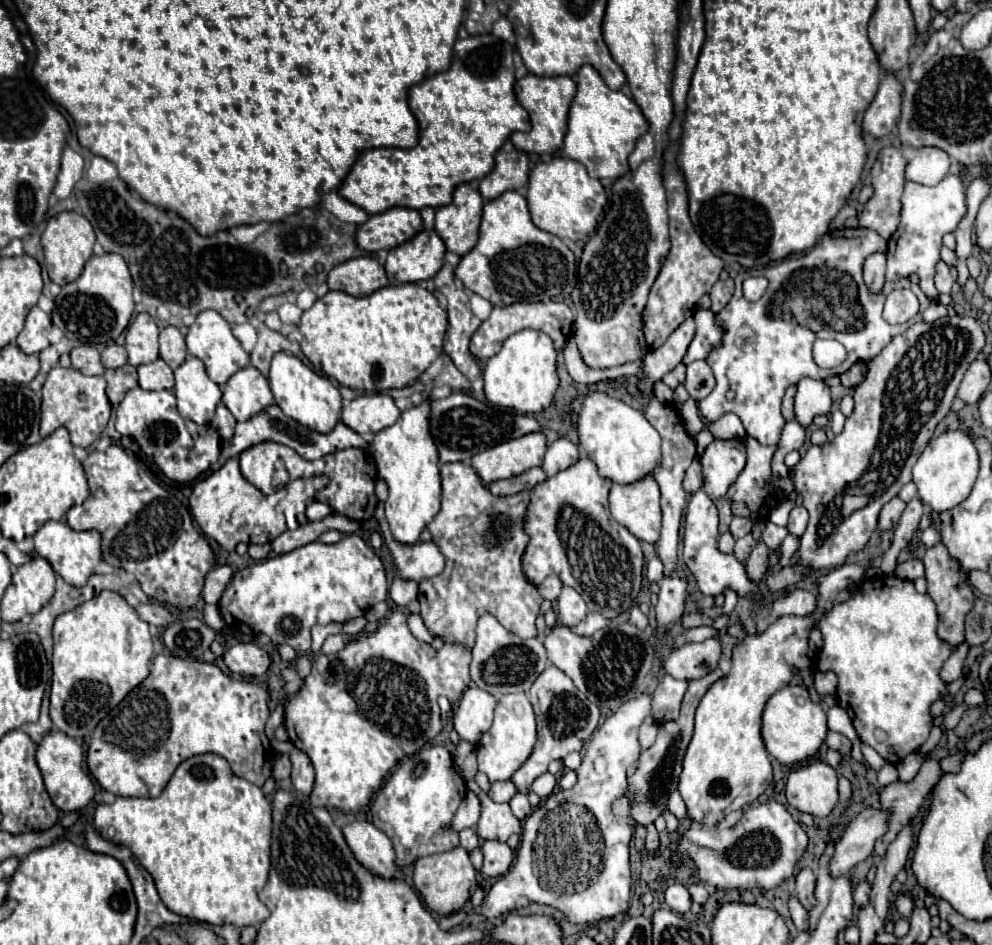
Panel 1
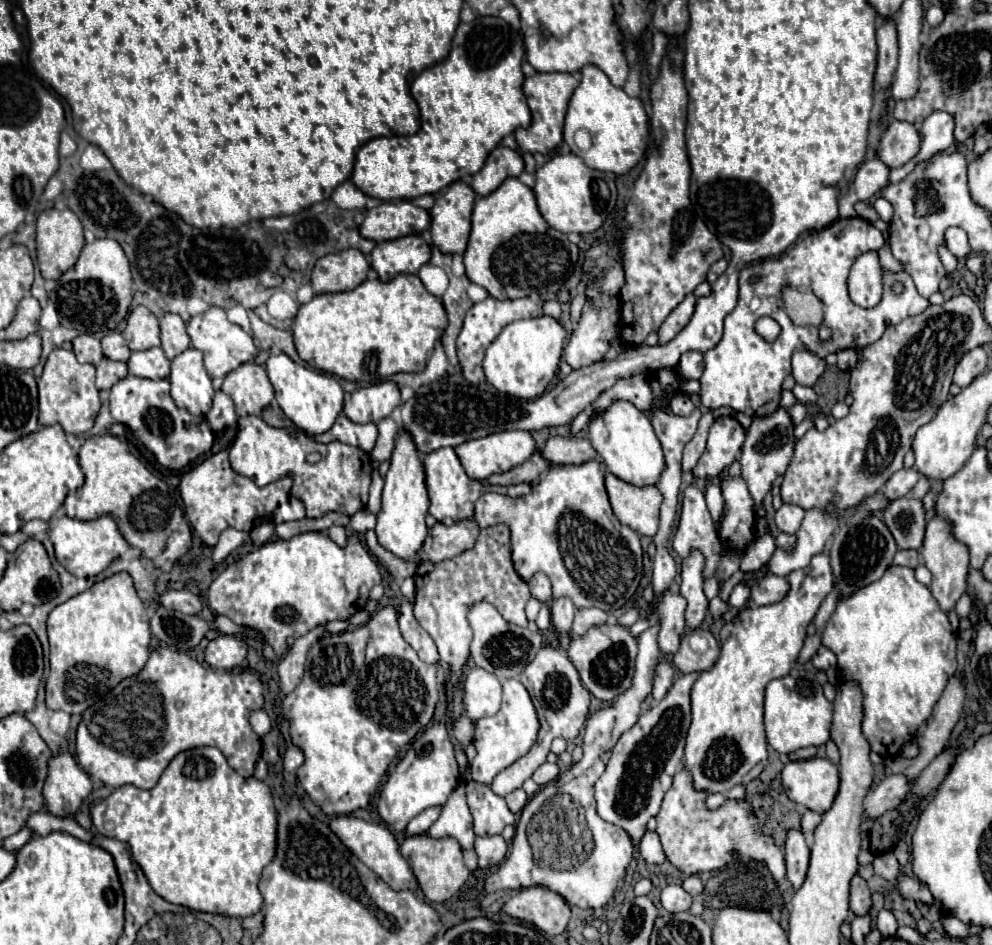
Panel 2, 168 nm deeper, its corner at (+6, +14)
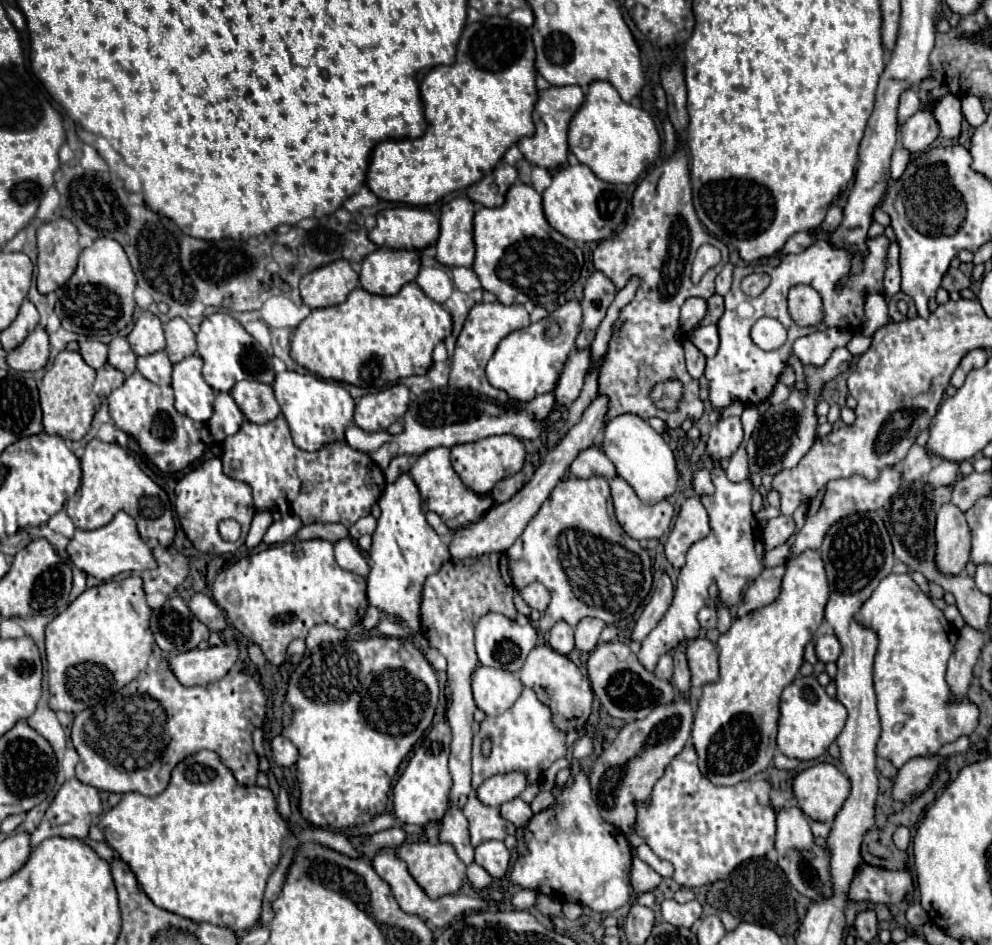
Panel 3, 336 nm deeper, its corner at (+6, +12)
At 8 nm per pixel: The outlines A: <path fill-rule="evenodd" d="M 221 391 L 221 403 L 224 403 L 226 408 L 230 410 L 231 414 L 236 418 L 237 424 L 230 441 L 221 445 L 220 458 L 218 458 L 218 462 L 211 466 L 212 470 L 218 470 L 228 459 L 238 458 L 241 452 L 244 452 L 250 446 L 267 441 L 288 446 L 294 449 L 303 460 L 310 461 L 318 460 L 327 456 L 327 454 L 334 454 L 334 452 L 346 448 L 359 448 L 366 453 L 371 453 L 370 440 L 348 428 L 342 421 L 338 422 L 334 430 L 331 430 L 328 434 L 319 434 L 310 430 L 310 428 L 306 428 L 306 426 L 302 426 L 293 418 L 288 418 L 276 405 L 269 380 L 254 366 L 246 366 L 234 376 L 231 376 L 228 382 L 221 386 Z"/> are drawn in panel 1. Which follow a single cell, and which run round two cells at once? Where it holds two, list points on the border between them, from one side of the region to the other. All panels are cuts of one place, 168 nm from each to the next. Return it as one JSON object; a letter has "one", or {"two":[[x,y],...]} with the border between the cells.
{"A":{"two":[[274,403],[272,402],[252,417],[237,422]]}}

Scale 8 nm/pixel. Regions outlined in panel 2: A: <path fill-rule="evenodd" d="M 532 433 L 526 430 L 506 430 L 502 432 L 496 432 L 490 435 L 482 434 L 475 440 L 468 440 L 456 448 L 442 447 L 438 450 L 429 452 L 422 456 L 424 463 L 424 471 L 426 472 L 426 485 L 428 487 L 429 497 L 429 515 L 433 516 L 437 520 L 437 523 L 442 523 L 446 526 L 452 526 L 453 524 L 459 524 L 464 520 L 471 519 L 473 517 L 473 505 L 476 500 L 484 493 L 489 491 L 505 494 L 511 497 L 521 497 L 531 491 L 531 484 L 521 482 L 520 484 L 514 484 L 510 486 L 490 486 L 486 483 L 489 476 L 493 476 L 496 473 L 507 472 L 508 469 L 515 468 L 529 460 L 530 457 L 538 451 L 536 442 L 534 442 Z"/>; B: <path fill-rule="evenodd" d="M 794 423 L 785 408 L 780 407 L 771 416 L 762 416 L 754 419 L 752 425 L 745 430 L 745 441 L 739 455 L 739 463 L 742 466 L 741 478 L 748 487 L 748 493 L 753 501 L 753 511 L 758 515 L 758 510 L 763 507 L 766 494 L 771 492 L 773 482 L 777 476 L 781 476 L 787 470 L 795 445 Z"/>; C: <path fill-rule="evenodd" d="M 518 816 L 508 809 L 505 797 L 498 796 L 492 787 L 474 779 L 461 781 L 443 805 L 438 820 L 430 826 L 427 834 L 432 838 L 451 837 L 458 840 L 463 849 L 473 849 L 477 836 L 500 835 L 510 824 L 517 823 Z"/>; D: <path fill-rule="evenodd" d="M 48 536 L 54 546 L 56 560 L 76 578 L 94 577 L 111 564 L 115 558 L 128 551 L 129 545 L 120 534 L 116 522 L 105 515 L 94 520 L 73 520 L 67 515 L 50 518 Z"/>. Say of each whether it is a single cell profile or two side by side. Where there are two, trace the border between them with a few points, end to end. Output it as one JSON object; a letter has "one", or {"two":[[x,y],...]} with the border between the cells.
{"A":{"two":[[455,448],[455,453],[463,469],[475,479],[485,482]]},"B":"one","C":{"two":[[465,782],[465,800],[472,818],[472,829],[476,836]]},"D":"one"}

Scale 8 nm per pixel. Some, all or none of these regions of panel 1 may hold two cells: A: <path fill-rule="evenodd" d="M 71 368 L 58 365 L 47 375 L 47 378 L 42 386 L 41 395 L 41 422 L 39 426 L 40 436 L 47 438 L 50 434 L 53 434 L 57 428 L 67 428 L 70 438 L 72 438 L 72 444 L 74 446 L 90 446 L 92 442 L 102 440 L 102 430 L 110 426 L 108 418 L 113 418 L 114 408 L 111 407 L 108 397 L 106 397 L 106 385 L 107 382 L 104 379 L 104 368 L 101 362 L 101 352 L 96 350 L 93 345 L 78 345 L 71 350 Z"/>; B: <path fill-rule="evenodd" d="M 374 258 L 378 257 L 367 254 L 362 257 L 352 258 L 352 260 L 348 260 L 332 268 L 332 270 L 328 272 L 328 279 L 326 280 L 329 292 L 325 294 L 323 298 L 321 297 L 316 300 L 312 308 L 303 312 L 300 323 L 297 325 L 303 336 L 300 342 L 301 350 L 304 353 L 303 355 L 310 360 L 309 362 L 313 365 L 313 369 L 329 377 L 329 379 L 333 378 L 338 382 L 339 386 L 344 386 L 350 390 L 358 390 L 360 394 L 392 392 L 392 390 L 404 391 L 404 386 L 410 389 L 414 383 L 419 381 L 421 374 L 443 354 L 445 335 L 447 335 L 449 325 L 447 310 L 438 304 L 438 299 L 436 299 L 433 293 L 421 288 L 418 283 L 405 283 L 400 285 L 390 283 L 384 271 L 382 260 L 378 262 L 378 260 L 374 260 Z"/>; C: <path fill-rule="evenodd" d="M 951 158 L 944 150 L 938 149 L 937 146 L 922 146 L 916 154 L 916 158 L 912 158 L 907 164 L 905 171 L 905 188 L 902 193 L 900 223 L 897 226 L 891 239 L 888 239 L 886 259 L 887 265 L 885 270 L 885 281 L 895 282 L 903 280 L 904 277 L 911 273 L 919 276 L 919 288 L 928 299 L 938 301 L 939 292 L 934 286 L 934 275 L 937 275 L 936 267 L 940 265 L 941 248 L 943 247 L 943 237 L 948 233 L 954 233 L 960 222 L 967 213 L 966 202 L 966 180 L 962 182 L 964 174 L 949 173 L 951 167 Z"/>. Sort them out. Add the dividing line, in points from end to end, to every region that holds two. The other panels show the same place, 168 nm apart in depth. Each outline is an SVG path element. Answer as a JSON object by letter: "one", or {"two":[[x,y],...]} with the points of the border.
{"A":{"two":[[71,368],[78,369],[86,375],[102,375]]},"B":{"two":[[391,283],[372,291],[368,295],[362,296],[351,295],[339,290],[329,291]]},"C":{"two":[[948,172],[934,185],[925,185],[911,180],[907,181]]}}

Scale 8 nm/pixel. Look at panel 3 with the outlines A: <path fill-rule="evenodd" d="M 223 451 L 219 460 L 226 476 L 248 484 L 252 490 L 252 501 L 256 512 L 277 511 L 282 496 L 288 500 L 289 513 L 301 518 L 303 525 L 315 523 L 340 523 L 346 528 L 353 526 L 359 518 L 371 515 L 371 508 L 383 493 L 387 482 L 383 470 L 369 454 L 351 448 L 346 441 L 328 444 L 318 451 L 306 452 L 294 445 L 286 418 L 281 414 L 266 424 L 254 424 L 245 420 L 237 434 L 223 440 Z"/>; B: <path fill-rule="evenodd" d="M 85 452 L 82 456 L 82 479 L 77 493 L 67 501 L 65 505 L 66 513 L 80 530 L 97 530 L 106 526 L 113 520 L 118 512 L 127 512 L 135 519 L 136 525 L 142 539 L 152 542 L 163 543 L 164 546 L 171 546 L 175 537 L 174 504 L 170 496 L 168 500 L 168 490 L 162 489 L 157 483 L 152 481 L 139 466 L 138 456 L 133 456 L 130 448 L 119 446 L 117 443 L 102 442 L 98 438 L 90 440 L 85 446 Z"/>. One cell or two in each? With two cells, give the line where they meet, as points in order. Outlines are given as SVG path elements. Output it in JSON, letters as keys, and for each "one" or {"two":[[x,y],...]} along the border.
{"A":"one","B":"one"}

